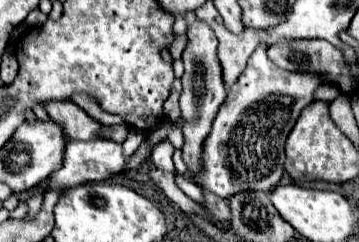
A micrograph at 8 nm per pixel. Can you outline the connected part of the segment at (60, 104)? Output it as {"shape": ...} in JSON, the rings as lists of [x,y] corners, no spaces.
{"shape":[[[56,101],[54,105],[46,105],[46,111],[48,111],[50,119],[62,127],[66,137],[72,137],[72,139],[100,139],[100,137],[104,137],[104,125],[98,123],[96,119],[92,119],[84,109],[80,109],[72,101]]]}

